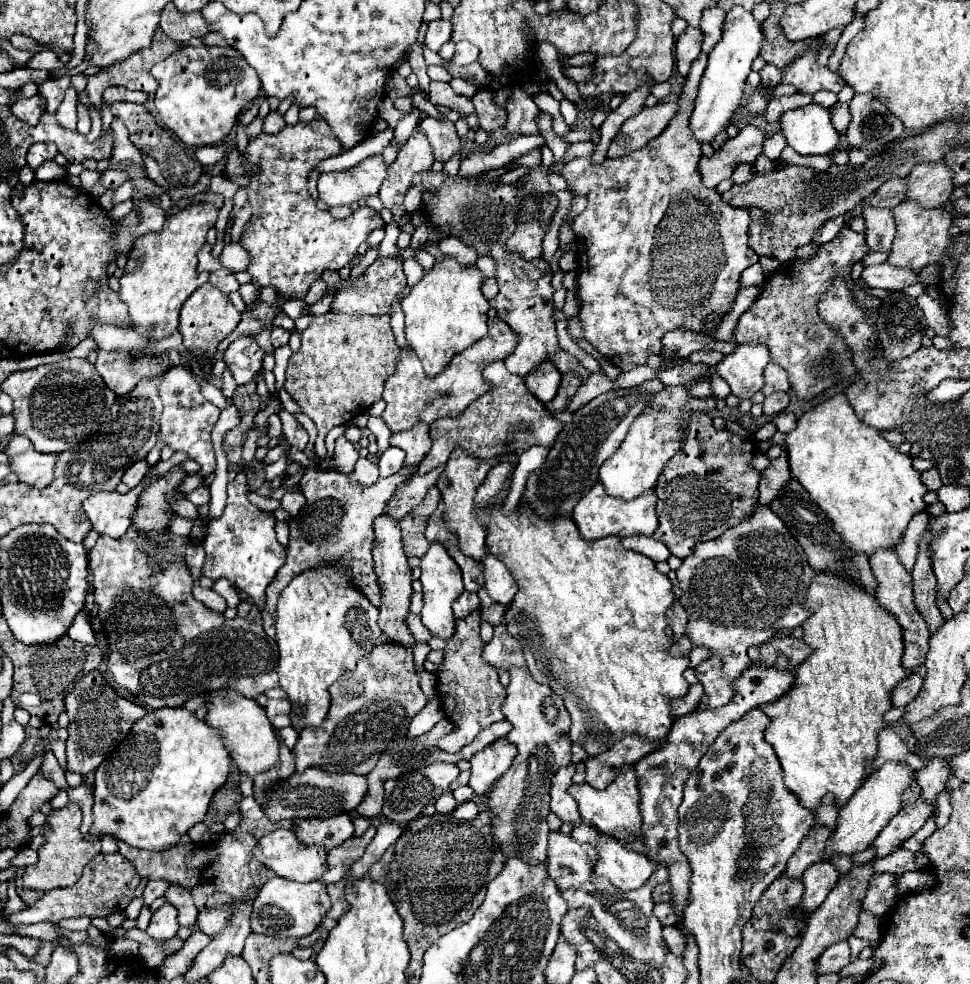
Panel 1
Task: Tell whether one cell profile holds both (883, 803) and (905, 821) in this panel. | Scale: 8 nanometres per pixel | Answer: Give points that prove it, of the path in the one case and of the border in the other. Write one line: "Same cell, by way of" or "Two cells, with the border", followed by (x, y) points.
Two cells, with the border (871, 845), (878, 837), (878, 834), (885, 828), (885, 825), (888, 825), (889, 821), (901, 812), (901, 808)

